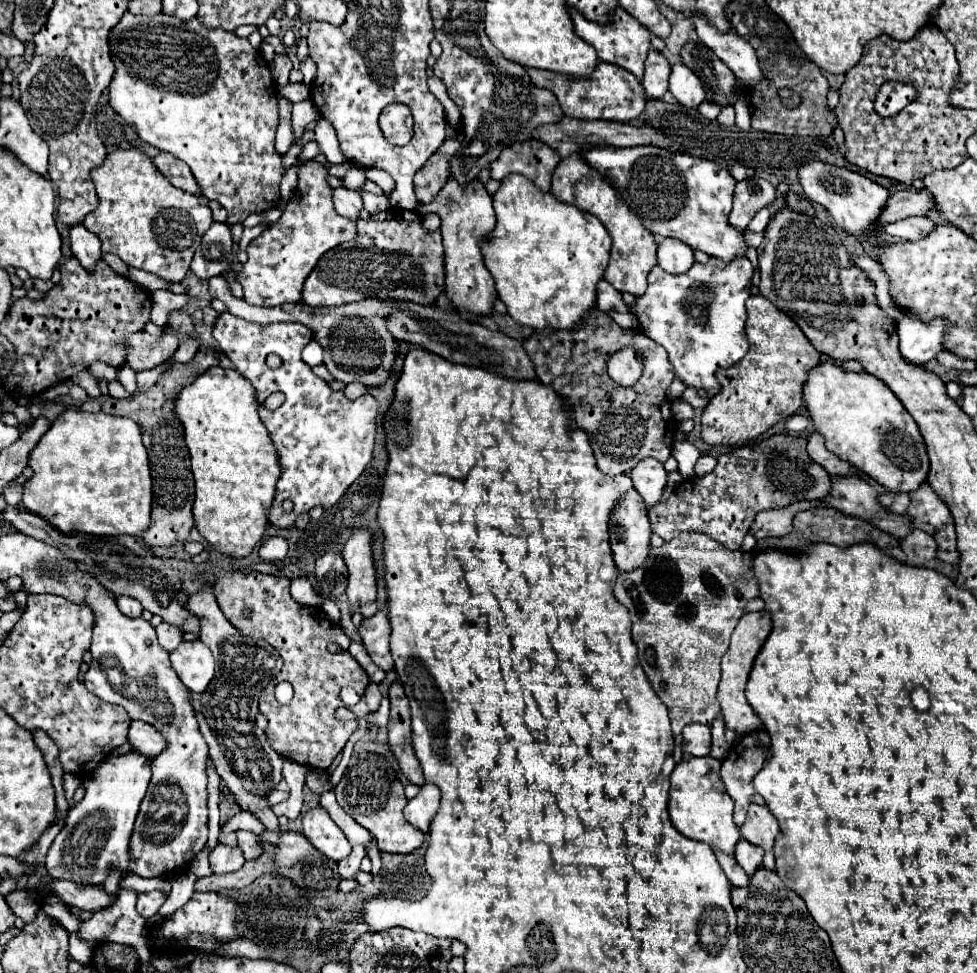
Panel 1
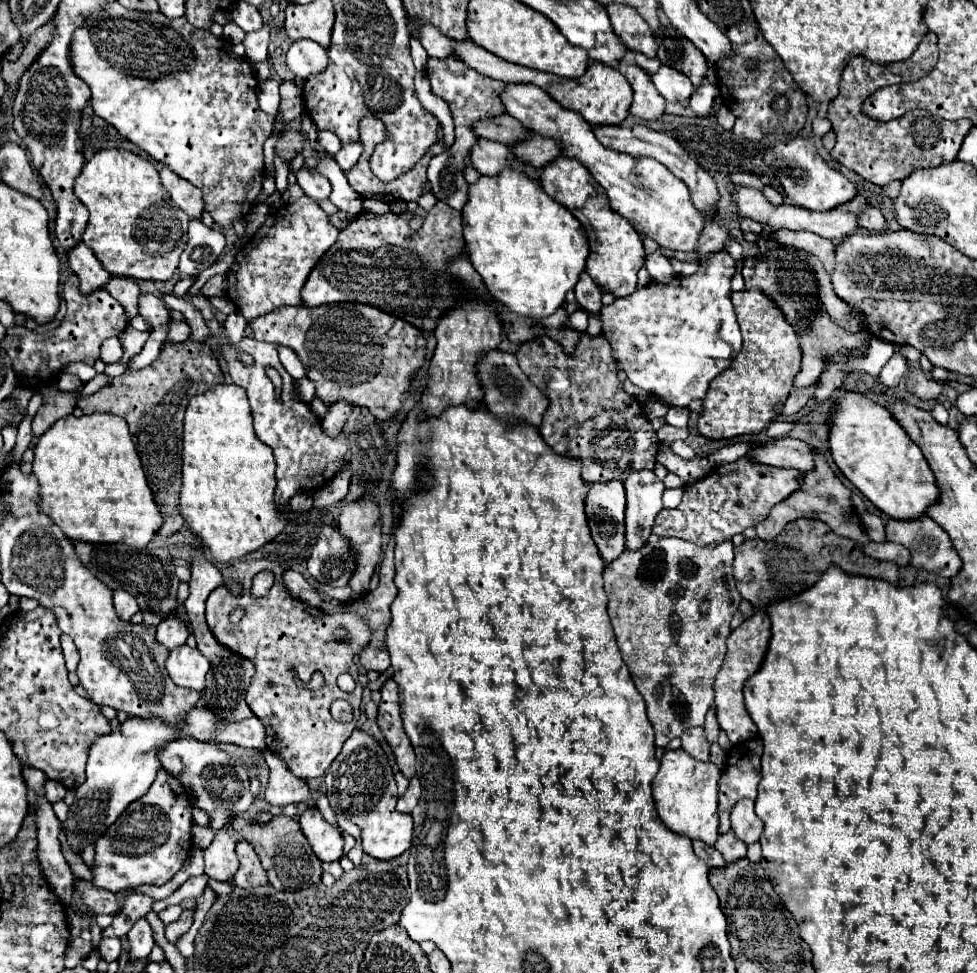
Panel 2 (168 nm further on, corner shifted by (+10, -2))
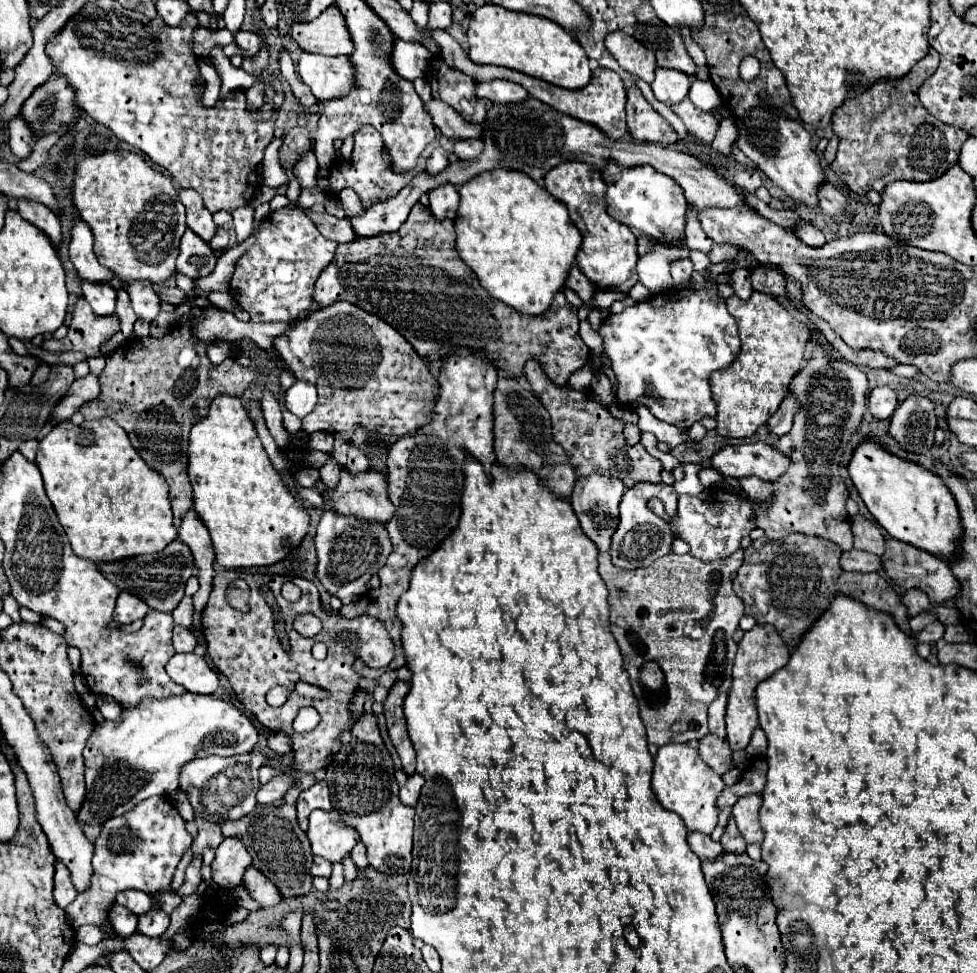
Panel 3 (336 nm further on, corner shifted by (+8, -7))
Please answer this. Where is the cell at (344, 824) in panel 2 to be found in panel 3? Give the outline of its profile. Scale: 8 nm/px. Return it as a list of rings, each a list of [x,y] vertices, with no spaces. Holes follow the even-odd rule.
[[[317,781],[311,789],[303,791],[297,799],[297,821],[301,825],[303,831],[307,831],[307,817],[313,809],[332,810],[331,801],[329,801],[329,791],[327,791],[327,783],[325,781]]]

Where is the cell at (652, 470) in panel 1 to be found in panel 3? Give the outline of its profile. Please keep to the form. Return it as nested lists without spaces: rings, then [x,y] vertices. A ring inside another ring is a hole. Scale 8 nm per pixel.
[[[637,483],[623,493],[623,499],[621,499],[621,505],[619,505],[619,511],[621,511],[619,527],[617,527],[617,533],[613,535],[613,545],[611,545],[611,553],[609,553],[617,567],[637,569],[637,567],[643,567],[643,561],[651,563],[653,559],[659,559],[661,555],[669,553],[669,545],[675,539],[675,533],[669,529],[667,521],[663,521],[661,517],[657,517],[649,509],[649,501],[653,497],[663,501],[665,513],[669,517],[675,515],[675,511],[677,511],[677,493],[671,485],[665,485],[665,483]]]

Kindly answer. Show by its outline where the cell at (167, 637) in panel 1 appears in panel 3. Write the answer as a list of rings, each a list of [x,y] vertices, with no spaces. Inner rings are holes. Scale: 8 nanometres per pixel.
[[[175,625],[175,629],[173,629],[173,647],[175,647],[175,651],[177,653],[185,653],[185,651],[193,651],[195,649],[195,637],[193,637],[193,633],[191,633],[191,629],[187,629],[187,627],[179,627],[179,625]]]

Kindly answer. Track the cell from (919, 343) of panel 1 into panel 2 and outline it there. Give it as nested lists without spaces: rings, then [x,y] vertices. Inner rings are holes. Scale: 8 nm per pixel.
[[[895,354],[881,370],[879,374],[879,388],[875,388],[875,392],[879,394],[887,394],[889,390],[893,390],[899,380],[907,374],[907,360],[901,354]]]

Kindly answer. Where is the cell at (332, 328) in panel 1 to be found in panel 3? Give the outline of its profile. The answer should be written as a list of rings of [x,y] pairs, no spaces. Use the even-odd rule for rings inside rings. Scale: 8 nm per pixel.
[[[345,301],[321,307],[307,313],[305,317],[293,319],[283,335],[273,341],[279,357],[289,365],[297,379],[309,381],[317,387],[319,401],[309,417],[303,419],[303,431],[327,431],[327,433],[347,433],[355,425],[365,425],[373,433],[403,437],[421,425],[429,423],[433,413],[433,403],[437,399],[437,379],[429,373],[427,359],[421,359],[413,345],[391,325],[373,313],[367,313]]]

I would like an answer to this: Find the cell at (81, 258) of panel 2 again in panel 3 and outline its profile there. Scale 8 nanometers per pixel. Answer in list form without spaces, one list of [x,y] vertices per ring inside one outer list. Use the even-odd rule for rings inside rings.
[[[83,279],[81,283],[83,289],[83,297],[87,299],[87,303],[91,305],[91,309],[97,315],[109,315],[115,313],[115,289],[113,285],[103,285],[103,283],[93,283]]]

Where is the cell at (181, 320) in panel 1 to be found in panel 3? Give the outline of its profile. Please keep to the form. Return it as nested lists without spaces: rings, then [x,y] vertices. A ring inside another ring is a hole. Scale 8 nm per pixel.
[[[135,281],[133,285],[127,285],[125,289],[131,297],[131,305],[137,317],[151,323],[161,311],[161,301],[157,293],[153,291],[153,285],[149,285],[147,281]]]

